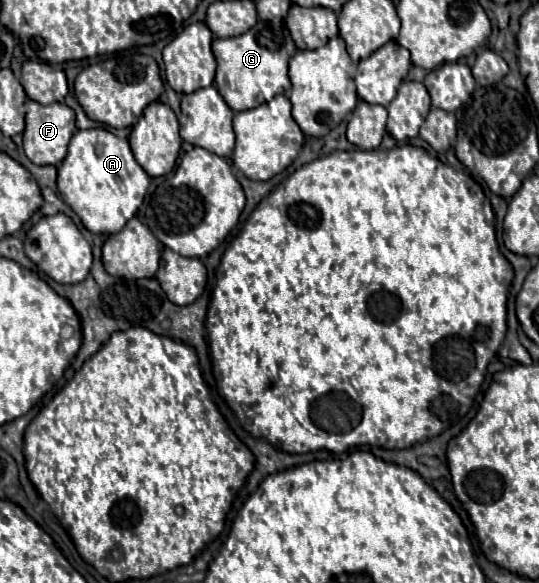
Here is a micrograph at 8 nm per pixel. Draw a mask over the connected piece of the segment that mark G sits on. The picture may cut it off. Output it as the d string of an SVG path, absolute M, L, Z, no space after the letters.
M257 21L255 27L237 37L213 39L213 55L217 59L215 87L223 93L223 99L235 113L253 109L263 101L271 101L275 95L291 89L287 63L295 51L295 43L287 33L287 27L273 25L269 21Z

